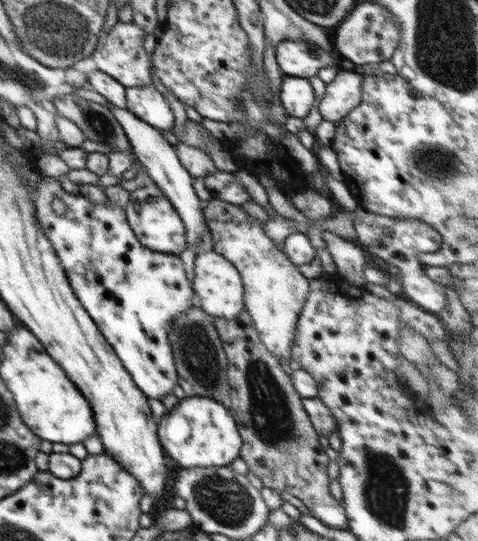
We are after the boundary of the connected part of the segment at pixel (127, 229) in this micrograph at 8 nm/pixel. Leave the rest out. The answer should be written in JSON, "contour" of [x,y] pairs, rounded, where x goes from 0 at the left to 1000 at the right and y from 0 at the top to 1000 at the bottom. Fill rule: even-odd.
{"contour":[[[84,329],[73,381],[79,410],[96,440],[109,447],[109,458],[134,492],[159,551],[201,597],[289,719],[305,736],[339,741],[341,730],[360,728],[364,717],[370,717],[368,669],[351,612],[379,580],[389,580],[404,567],[408,543],[389,512],[381,481],[370,471],[322,464],[293,449],[268,412],[266,392],[255,383],[228,368],[201,375],[172,359],[142,357],[117,329]],[[117,364],[136,375],[136,394],[130,397],[117,396],[109,384],[109,372]]]}

